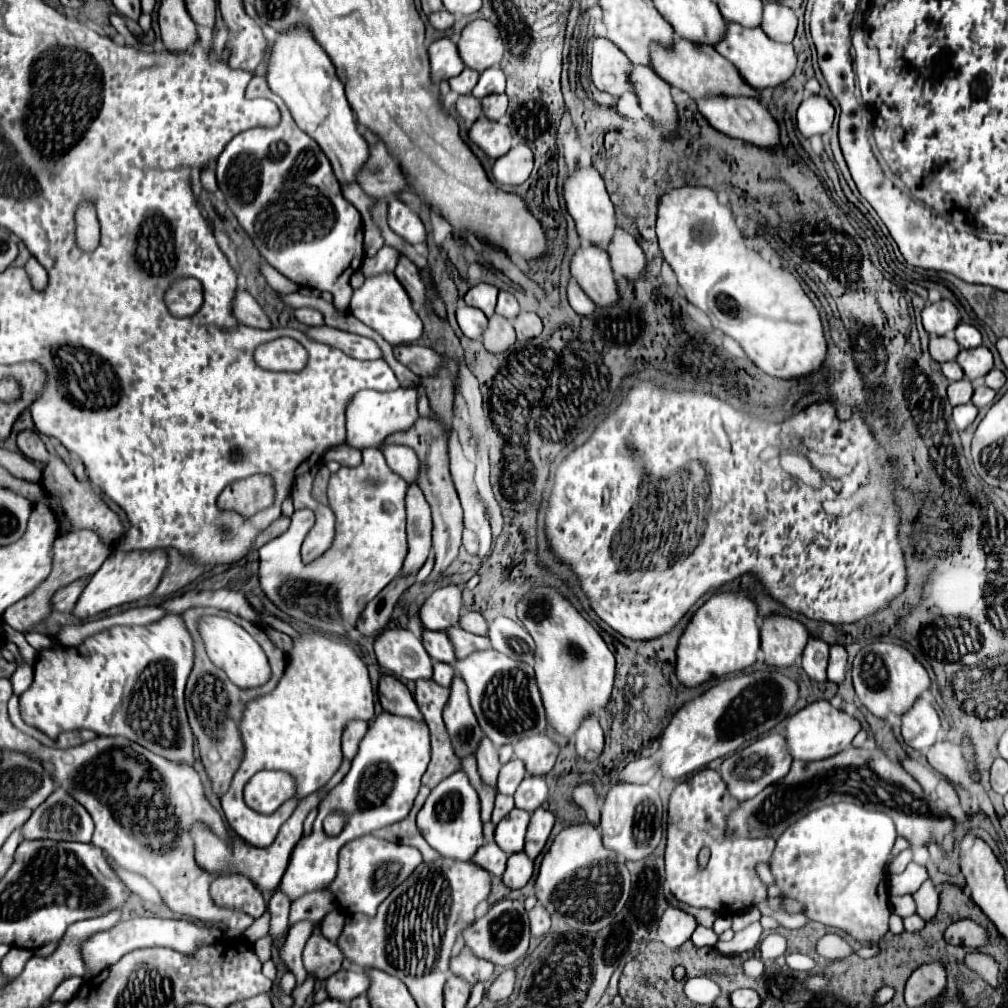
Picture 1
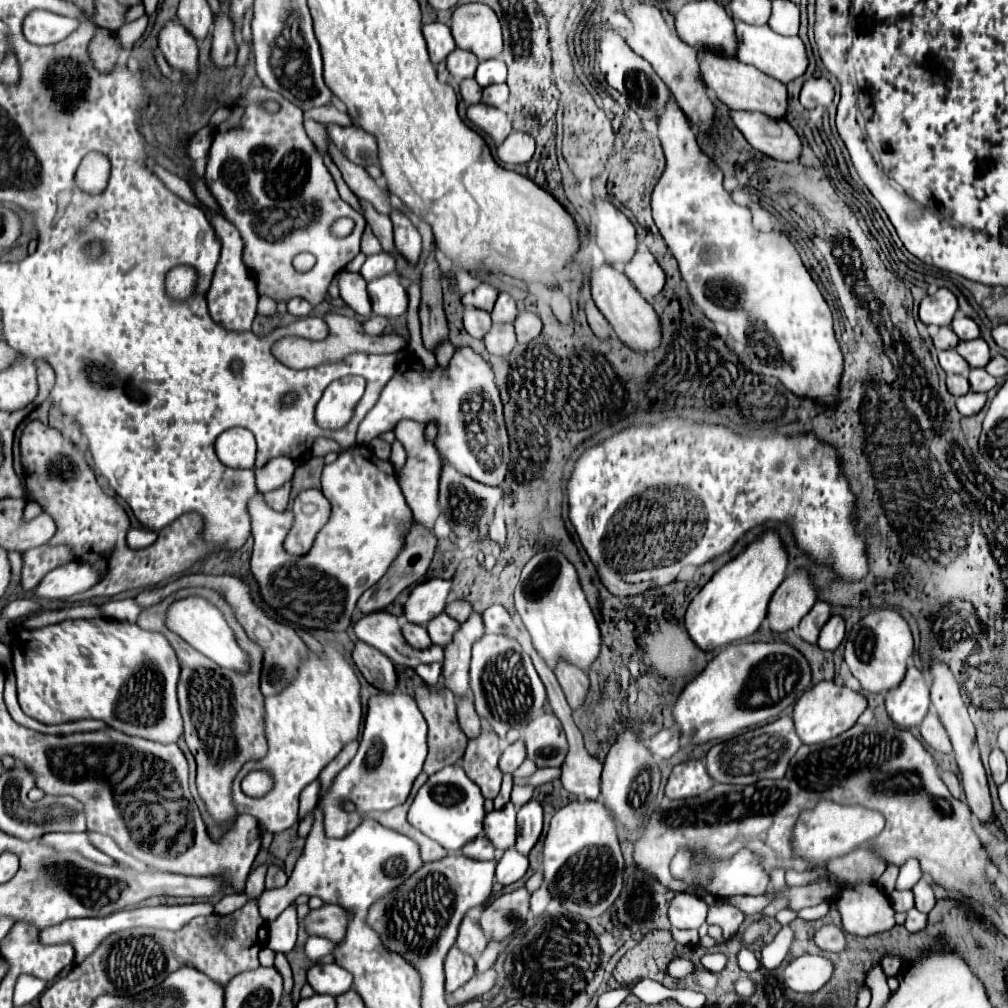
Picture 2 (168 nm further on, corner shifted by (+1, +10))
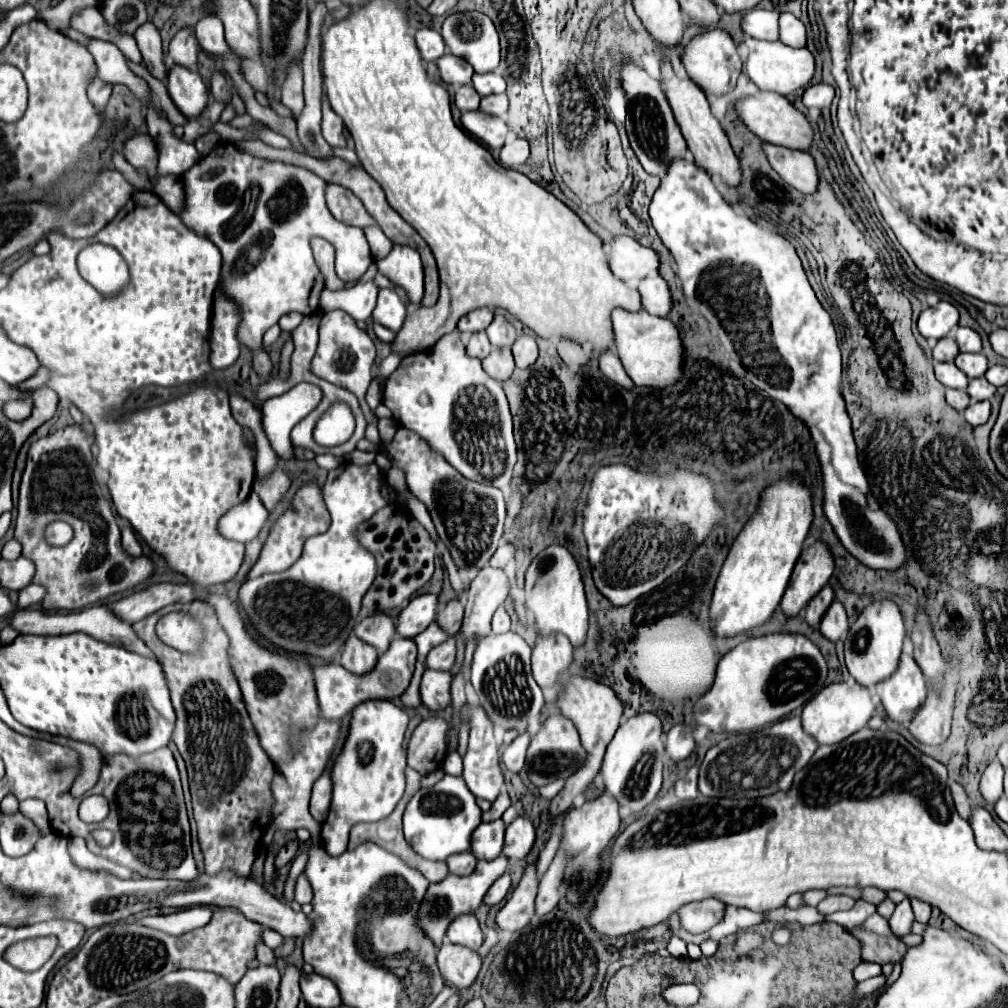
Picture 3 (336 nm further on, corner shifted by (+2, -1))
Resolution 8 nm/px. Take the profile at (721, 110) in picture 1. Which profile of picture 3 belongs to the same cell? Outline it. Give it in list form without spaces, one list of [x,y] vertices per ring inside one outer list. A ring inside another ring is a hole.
[[[762,143],[762,151],[766,153],[768,163],[772,169],[792,187],[802,193],[814,193],[818,185],[816,165],[810,153],[796,151],[788,147],[778,147],[772,143]]]

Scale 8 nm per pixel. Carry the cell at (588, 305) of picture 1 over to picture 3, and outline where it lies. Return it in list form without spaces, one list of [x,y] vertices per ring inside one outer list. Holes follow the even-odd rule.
[[[602,351],[598,353],[598,363],[600,363],[600,371],[604,375],[608,375],[608,379],[612,379],[614,383],[622,385],[622,387],[628,387],[628,389],[634,389],[634,383],[632,379],[626,375],[616,351]]]

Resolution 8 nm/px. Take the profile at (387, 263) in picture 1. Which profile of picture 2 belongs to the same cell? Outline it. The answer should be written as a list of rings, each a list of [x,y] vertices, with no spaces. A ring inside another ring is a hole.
[[[381,252],[381,254],[367,256],[365,264],[361,266],[361,276],[369,282],[369,280],[375,280],[377,276],[387,276],[393,270],[395,270],[393,256],[389,256],[387,252]]]

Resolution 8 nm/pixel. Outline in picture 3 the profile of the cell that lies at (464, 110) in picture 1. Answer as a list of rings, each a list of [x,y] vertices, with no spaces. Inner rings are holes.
[[[464,85],[456,91],[456,97],[454,97],[454,103],[456,107],[464,113],[464,111],[476,111],[478,105],[480,105],[480,95],[476,93],[476,89],[472,85]]]

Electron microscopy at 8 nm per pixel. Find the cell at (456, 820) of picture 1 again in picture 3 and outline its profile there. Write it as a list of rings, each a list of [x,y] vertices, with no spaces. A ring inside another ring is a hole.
[[[446,775],[440,783],[420,789],[404,811],[404,837],[412,847],[432,861],[446,861],[454,853],[470,849],[472,831],[482,823],[482,811],[462,777]]]

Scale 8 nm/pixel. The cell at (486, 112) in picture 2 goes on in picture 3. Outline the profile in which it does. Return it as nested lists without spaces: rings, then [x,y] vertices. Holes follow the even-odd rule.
[[[470,111],[470,113],[462,113],[460,121],[470,135],[474,135],[478,141],[486,143],[490,149],[500,149],[504,145],[508,125],[504,121],[500,121],[498,117],[484,115],[482,111]]]

